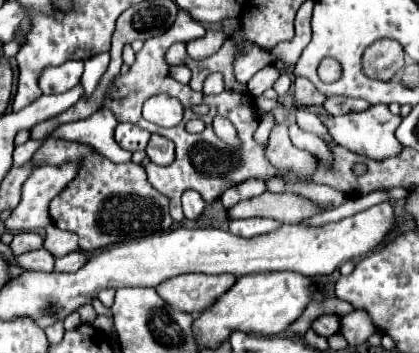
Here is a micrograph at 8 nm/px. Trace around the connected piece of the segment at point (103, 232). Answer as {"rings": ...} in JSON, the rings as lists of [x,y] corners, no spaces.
{"rings":[[[51,136],[43,140],[33,160],[35,164],[55,166],[63,164],[65,160],[83,160],[79,176],[71,180],[65,190],[51,200],[49,206],[53,224],[61,230],[75,232],[79,236],[79,248],[83,252],[93,252],[111,244],[127,242],[157,232],[167,232],[173,226],[173,218],[169,214],[169,200],[149,184],[145,168],[141,164],[115,164],[87,144],[67,142]]]}

